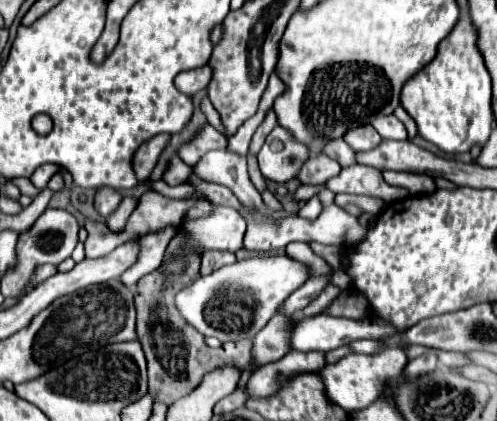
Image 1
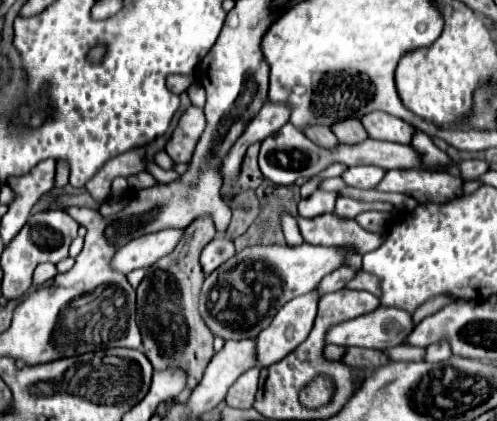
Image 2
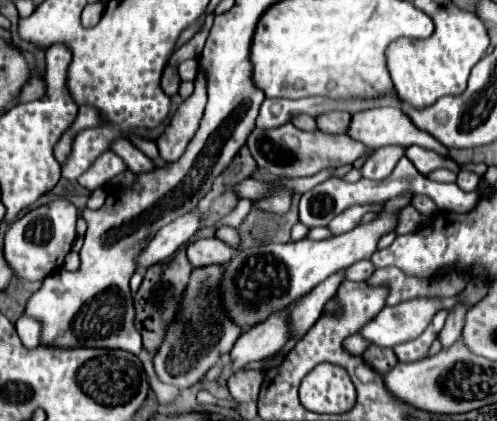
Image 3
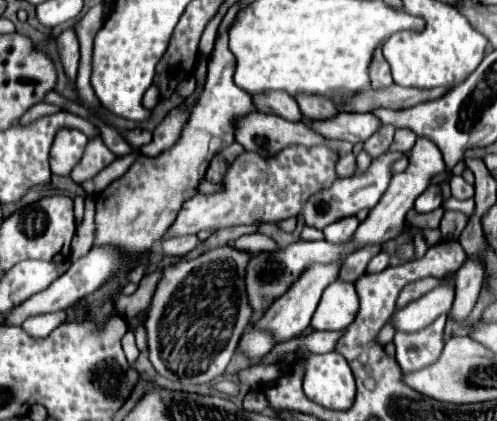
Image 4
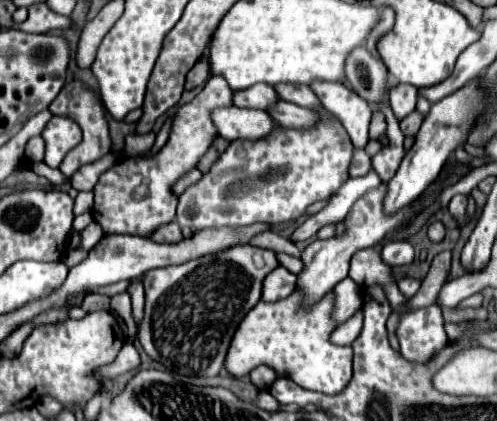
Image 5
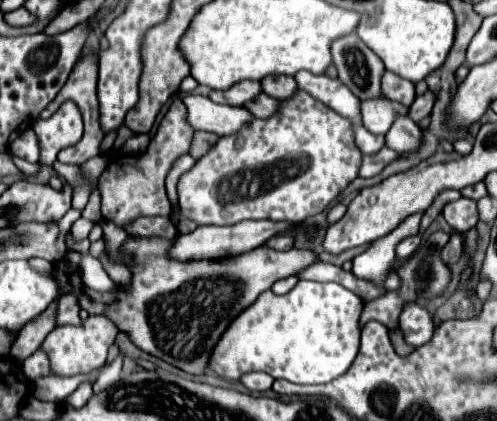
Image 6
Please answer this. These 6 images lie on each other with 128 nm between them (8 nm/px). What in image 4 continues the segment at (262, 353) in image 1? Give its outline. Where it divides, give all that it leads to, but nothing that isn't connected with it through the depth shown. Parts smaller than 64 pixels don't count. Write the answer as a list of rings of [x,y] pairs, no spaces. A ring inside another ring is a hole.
[[[382,246],[380,248],[360,248],[360,252],[352,252],[352,256],[348,256],[342,264],[340,278],[348,280],[348,282],[356,282],[364,274],[368,260],[372,260],[372,256],[376,256],[380,250],[382,250]]]

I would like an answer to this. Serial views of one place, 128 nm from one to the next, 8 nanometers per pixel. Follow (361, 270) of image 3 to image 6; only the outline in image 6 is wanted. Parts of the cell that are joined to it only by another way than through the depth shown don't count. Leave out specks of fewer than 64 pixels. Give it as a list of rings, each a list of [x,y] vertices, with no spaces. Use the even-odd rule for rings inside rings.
[[[416,234],[416,236],[408,236],[404,238],[398,246],[396,246],[396,256],[400,260],[406,260],[418,246],[420,246],[420,240],[422,240],[422,234]]]

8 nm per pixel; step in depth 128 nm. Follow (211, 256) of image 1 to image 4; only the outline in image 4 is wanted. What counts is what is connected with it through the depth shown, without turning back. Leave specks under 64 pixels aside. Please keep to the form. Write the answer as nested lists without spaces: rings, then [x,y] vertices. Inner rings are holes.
[[[174,236],[172,240],[162,240],[160,246],[168,256],[184,256],[190,250],[194,250],[198,246],[198,238],[196,236]]]

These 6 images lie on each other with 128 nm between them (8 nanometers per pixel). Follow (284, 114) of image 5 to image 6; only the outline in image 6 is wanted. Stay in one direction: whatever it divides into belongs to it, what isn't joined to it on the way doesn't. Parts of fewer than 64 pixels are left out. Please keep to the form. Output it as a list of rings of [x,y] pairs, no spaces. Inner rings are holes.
[[[260,92],[260,96],[256,96],[256,100],[252,100],[252,104],[246,104],[244,108],[248,108],[248,112],[252,112],[252,116],[256,118],[268,118],[272,116],[280,106],[280,100]]]

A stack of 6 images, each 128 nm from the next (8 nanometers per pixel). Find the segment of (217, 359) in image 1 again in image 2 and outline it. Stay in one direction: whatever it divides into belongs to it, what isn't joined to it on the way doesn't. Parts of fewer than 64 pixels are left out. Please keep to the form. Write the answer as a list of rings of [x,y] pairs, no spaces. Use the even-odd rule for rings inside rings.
[[[200,216],[200,220],[188,224],[174,252],[160,258],[154,266],[148,268],[146,278],[138,286],[136,322],[142,332],[144,354],[154,366],[154,370],[164,370],[168,366],[182,366],[186,372],[190,372],[188,388],[196,388],[196,384],[202,380],[204,368],[208,366],[214,354],[210,330],[198,312],[200,288],[204,282],[204,272],[198,258],[202,248],[214,236],[216,230],[212,218]]]

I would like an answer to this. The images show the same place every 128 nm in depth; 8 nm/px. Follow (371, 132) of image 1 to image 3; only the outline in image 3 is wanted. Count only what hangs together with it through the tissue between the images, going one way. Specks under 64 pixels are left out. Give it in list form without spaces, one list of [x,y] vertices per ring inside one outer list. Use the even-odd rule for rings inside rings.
[[[326,112],[314,118],[318,130],[326,134],[346,134],[348,124],[350,124],[350,114],[348,112]]]

